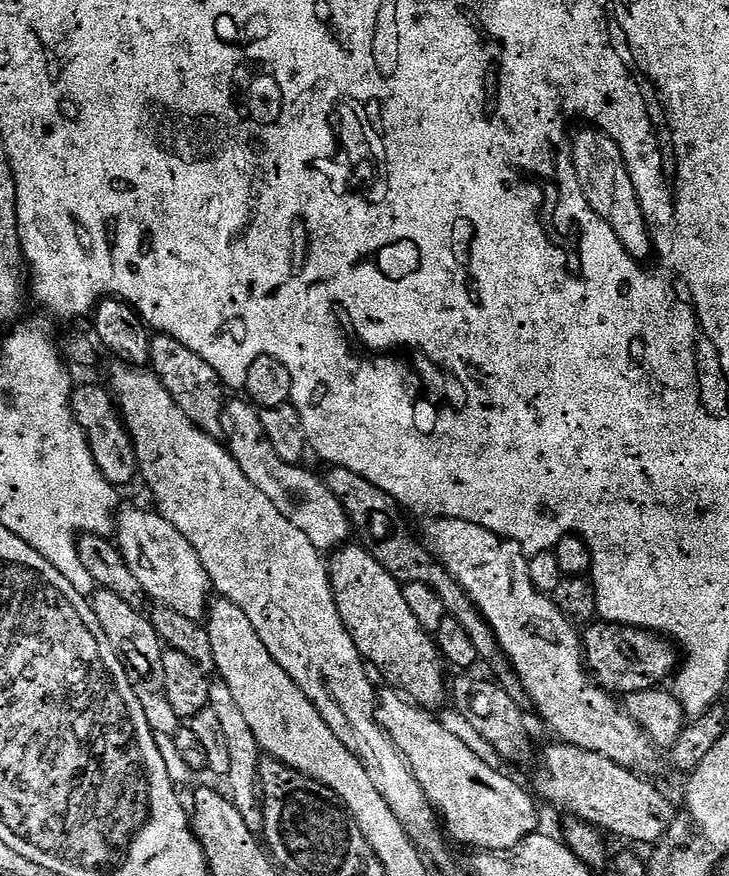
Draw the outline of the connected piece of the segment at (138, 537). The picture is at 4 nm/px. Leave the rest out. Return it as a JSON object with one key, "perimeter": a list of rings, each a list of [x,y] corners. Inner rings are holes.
{"perimeter":[[[121,507],[116,517],[114,543],[149,601],[156,600],[152,602],[178,610],[178,614],[186,614],[186,618],[205,619],[210,607],[210,585],[202,558],[198,558],[198,550],[194,550],[164,516],[155,510],[143,512],[140,508]]]}

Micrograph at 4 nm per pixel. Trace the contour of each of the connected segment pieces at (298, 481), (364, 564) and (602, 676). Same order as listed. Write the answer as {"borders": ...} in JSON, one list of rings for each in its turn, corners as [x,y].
{"borders":[[[[244,398],[229,399],[224,406],[223,422],[226,447],[234,462],[238,462],[238,466],[242,466],[242,474],[246,474],[246,478],[250,478],[250,482],[254,482],[254,486],[258,486],[258,490],[262,490],[262,494],[266,494],[266,498],[270,498],[270,502],[278,506],[278,514],[282,514],[282,518],[290,518],[290,522],[294,522],[294,526],[298,526],[298,530],[302,530],[302,534],[310,538],[310,542],[321,554],[331,553],[349,543],[350,521],[342,502],[334,498],[321,477],[319,480],[300,464],[282,462],[282,458],[274,454],[274,446],[270,446],[270,442],[262,438],[264,431],[255,404]]],[[[359,543],[341,547],[332,558],[330,575],[334,602],[360,656],[375,671],[376,668],[380,671],[381,678],[388,683],[385,685],[403,694],[413,704],[437,710],[449,703],[450,680],[444,677],[446,661],[433,633],[424,629],[414,610],[406,604],[400,581],[395,580]]],[[[592,622],[583,629],[584,659],[593,680],[608,692],[626,697],[632,692],[650,690],[663,685],[663,680],[671,681],[678,671],[678,648],[669,637],[651,632],[648,628],[626,626],[625,624],[609,624]]]]}

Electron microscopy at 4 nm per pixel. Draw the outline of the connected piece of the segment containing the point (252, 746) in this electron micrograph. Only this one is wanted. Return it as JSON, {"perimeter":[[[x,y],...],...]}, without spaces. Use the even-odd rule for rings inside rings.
{"perimeter":[[[216,678],[212,680],[210,686],[210,698],[208,707],[214,710],[220,722],[222,722],[223,735],[226,737],[227,749],[230,753],[230,772],[226,777],[227,795],[234,806],[238,806],[238,814],[242,814],[242,819],[246,821],[246,826],[250,830],[260,834],[264,830],[264,805],[260,794],[260,762],[262,753],[258,742],[254,738],[254,730],[250,730],[250,725],[246,722],[246,717],[242,714],[242,709],[238,707],[234,694],[230,694],[230,686],[226,682]]]}

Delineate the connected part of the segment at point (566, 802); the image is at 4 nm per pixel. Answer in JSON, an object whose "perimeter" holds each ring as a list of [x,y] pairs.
{"perimeter":[[[555,742],[544,752],[544,765],[536,776],[535,791],[540,791],[541,801],[549,800],[560,808],[569,808],[571,815],[603,829],[613,832],[624,840],[633,840],[633,845],[656,846],[668,832],[672,820],[672,804],[651,784],[643,780],[639,771],[618,766],[602,754],[582,750],[573,744]]]}

